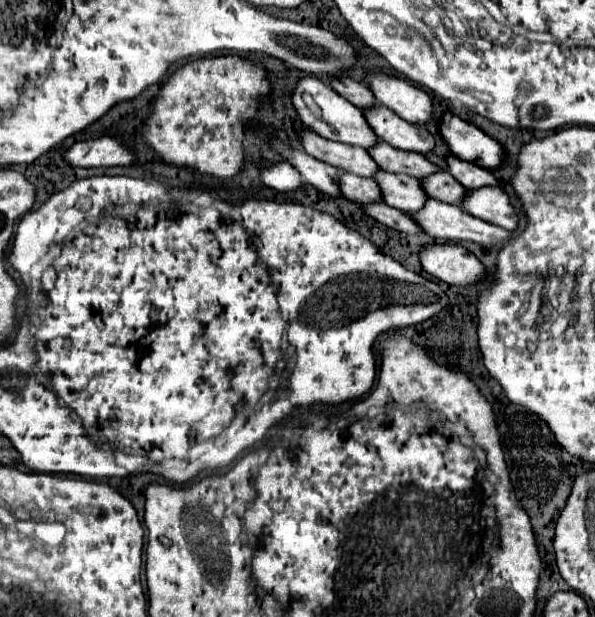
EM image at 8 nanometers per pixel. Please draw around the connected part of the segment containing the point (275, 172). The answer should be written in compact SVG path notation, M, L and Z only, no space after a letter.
M276 163L274 167L266 169L260 179L264 185L276 191L296 191L306 183L300 171L290 163Z

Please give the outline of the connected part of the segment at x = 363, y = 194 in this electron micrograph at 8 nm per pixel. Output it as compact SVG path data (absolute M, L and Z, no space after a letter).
M344 173L340 179L340 189L342 195L358 205L370 205L370 203L380 203L384 201L384 195L380 191L380 185L372 179L364 179L358 175L348 175Z

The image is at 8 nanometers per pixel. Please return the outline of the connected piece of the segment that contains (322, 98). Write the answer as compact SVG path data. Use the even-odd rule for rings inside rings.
M304 77L302 81L298 81L294 95L292 95L292 103L300 119L304 121L304 125L314 129L324 139L346 143L346 145L356 145L366 151L378 143L378 137L374 129L368 125L364 113L358 107L354 107L350 101L346 101L342 95L338 95L330 85L322 83L316 77Z

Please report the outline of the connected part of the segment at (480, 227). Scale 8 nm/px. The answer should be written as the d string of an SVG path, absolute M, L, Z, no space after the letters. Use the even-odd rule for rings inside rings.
M428 199L428 207L412 217L420 221L420 227L424 227L424 231L438 241L474 241L490 249L492 245L512 237L510 231L480 221L464 213L462 207L440 203L436 199Z

